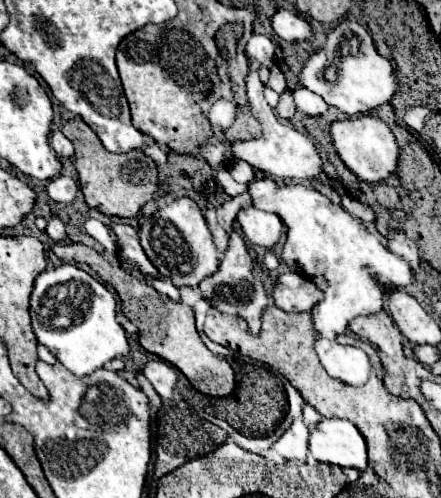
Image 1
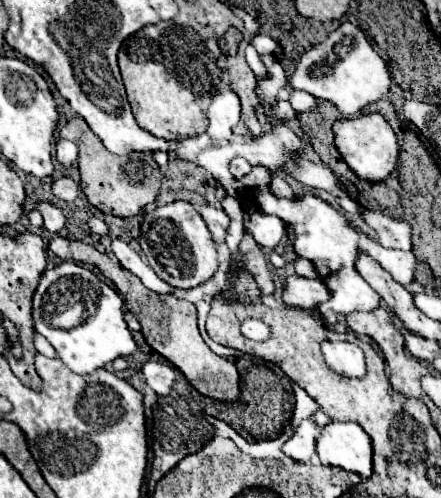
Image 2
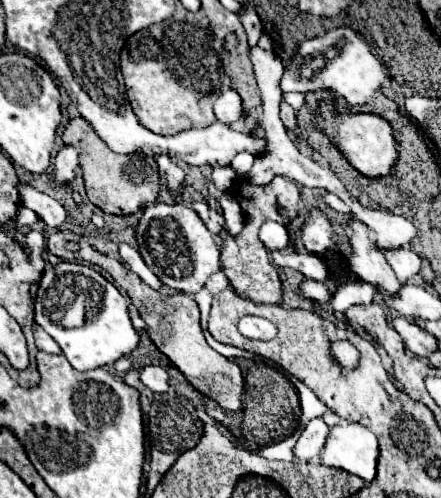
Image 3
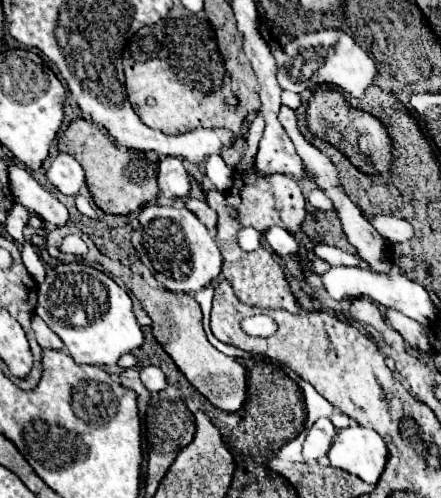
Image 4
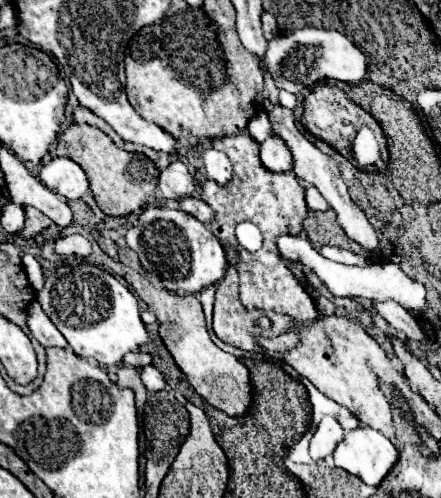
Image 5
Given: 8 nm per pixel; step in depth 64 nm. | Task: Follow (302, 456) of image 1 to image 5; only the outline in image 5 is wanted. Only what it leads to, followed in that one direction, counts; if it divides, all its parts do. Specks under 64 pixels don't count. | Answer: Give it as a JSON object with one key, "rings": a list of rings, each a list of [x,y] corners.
{"rings":[[[324,416],[318,424],[318,428],[314,430],[314,436],[310,440],[310,456],[312,460],[322,460],[326,456],[330,456],[336,448],[336,444],[344,438],[344,430],[342,426],[336,422],[334,416]]]}

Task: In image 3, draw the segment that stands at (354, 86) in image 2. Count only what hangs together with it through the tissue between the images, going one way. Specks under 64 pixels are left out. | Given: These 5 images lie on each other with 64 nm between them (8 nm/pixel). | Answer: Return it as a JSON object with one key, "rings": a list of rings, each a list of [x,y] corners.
{"rings":[[[342,26],[320,38],[304,40],[290,60],[290,68],[284,70],[280,88],[282,92],[334,92],[336,98],[346,100],[348,106],[360,106],[380,92],[384,82],[386,74],[382,62],[350,26]]]}

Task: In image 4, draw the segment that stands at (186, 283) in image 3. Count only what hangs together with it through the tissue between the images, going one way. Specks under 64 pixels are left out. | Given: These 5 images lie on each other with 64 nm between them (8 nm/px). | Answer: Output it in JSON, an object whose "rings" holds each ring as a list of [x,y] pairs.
{"rings":[[[146,206],[140,212],[140,228],[132,234],[132,244],[142,264],[154,278],[172,292],[200,292],[212,278],[220,274],[222,256],[208,228],[188,210],[170,206]]]}

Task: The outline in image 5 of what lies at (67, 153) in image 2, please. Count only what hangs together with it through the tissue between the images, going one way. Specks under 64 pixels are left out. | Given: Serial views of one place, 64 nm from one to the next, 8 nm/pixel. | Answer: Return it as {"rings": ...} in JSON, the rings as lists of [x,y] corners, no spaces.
{"rings":[[[52,158],[52,162],[40,170],[38,178],[68,200],[80,200],[88,192],[84,170],[68,158]]]}

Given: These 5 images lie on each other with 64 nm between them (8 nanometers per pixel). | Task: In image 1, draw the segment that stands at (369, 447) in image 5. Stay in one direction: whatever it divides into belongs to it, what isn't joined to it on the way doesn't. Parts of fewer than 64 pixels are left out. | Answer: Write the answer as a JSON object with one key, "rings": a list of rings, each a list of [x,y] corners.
{"rings":[[[324,418],[324,420],[320,420],[316,424],[316,428],[310,428],[308,450],[318,462],[326,462],[326,464],[342,466],[342,468],[358,468],[360,472],[366,470],[366,462],[368,462],[366,440],[360,434],[360,430],[348,420],[340,420],[340,418]]]}

